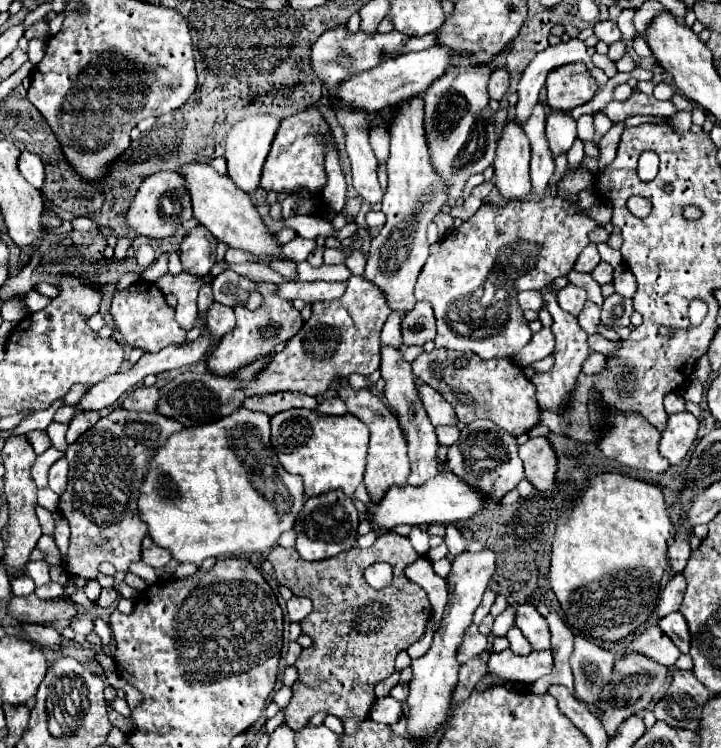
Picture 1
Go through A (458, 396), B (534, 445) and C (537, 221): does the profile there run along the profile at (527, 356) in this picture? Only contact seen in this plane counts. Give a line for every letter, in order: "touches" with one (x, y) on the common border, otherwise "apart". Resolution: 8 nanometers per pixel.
A: touches (518, 364)
B: apart
C: touches (523, 346)

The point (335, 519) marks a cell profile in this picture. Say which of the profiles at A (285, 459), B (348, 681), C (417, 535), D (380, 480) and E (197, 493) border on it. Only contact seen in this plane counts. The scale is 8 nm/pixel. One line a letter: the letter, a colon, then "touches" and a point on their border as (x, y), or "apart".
A: touches (345, 493)
B: touches (323, 558)
C: apart
D: apart
E: touches (299, 513)

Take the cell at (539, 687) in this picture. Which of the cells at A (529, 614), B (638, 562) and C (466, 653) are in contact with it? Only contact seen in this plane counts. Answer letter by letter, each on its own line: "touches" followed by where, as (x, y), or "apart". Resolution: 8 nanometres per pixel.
A: touches (549, 632)
B: touches (568, 625)
C: apart

